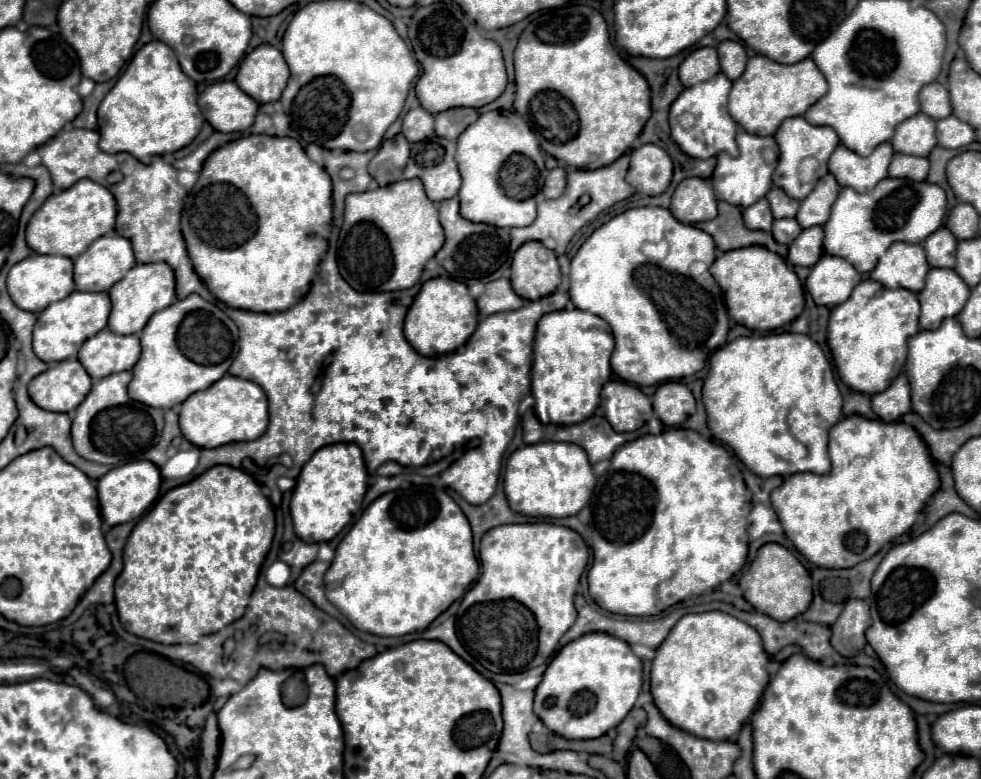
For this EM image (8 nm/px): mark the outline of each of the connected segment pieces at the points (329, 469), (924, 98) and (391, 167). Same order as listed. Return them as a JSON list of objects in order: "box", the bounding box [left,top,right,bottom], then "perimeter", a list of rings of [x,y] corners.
[{"box":[291,444,367,542],"perimeter":[[[355,444],[323,446],[303,466],[291,498],[291,518],[295,508],[293,528],[303,542],[329,542],[335,538],[361,508],[367,492],[367,470],[363,454]]]},{"box":[919,82,951,120],"perimeter":[[[931,82],[921,90],[919,100],[921,100],[921,112],[923,114],[927,114],[935,120],[951,116],[951,102],[949,102],[947,86],[943,86],[939,82]]]},{"box":[369,134,409,186],"perimeter":[[[397,134],[391,140],[385,140],[369,162],[369,174],[377,180],[379,186],[387,186],[403,178],[403,170],[409,160],[409,142],[403,134]]]}]

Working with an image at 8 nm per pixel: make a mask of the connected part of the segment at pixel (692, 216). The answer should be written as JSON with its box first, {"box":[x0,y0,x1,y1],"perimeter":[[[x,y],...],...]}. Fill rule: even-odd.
{"box":[671,178,717,224],"perimeter":[[[685,178],[671,198],[671,214],[683,224],[697,224],[717,216],[717,200],[713,188],[703,178]]]}

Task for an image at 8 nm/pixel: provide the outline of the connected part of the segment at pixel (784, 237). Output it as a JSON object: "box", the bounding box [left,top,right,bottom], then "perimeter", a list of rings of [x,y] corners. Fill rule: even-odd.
{"box":[773,218,801,246],"perimeter":[[[781,218],[773,222],[773,238],[779,244],[789,246],[799,236],[799,232],[801,232],[801,226],[799,222],[795,222],[795,218]]]}

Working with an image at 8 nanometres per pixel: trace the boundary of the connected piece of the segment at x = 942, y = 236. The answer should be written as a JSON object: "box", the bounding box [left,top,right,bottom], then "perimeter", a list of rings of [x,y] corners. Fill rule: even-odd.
{"box":[923,226,957,268],"perimeter":[[[943,226],[935,230],[923,244],[927,262],[931,268],[953,268],[955,266],[955,246],[957,238]]]}

